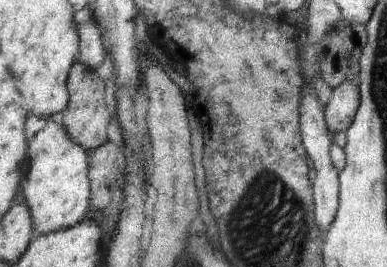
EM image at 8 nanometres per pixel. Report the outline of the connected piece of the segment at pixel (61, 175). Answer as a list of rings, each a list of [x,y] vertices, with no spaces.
[[[59,117],[45,119],[45,127],[28,143],[28,167],[22,179],[24,204],[31,215],[36,233],[46,235],[80,224],[90,208],[90,182],[88,177],[88,152],[76,145],[60,125]]]

